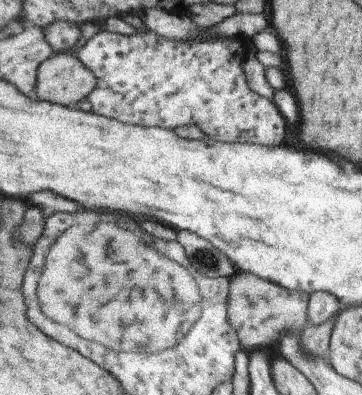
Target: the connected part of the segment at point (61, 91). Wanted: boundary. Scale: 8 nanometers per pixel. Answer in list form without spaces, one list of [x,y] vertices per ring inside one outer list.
[[[77,51],[59,52],[39,68],[36,91],[42,101],[75,107],[97,84],[98,77],[78,58]]]

